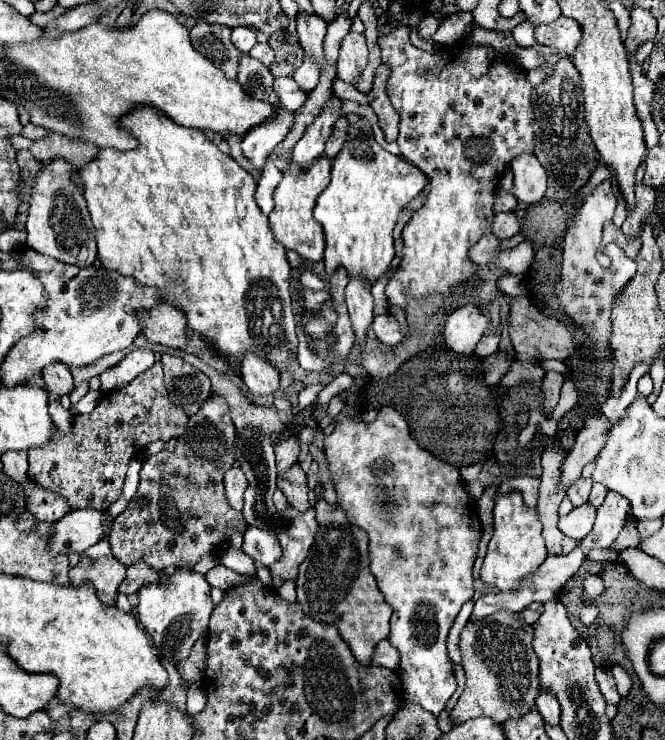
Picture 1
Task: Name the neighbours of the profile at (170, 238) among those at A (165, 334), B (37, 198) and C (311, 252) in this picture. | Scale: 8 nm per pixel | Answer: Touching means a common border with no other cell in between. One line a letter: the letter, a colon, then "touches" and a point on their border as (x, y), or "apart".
A: touches (179, 310)
B: touches (88, 212)
C: touches (273, 234)

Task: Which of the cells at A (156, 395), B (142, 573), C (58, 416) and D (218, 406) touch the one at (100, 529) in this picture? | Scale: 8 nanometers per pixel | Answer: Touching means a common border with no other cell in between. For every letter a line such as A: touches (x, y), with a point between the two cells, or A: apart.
A: touches (89, 508)
B: apart
C: apart
D: touches (109, 528)

